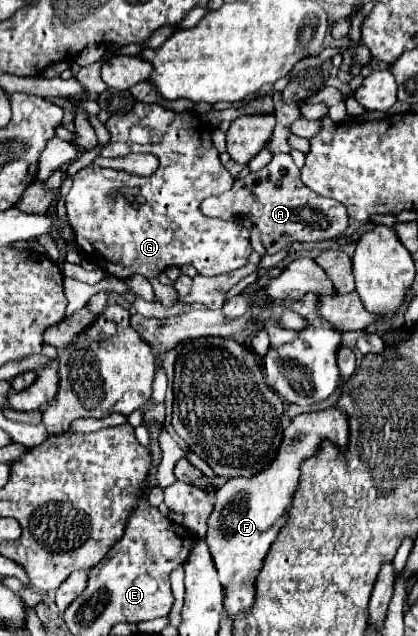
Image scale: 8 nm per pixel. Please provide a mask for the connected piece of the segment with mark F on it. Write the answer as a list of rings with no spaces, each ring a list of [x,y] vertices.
[[[337,408],[299,414],[285,428],[281,450],[267,470],[253,478],[227,480],[223,488],[215,492],[215,506],[207,518],[205,542],[223,586],[223,608],[231,618],[239,612],[251,610],[255,604],[255,580],[263,568],[271,542],[277,538],[277,532],[283,528],[289,514],[291,496],[299,482],[299,466],[303,458],[313,456],[321,440],[337,442],[337,446],[343,450],[349,438],[347,428],[347,418],[345,414],[339,414]]]

